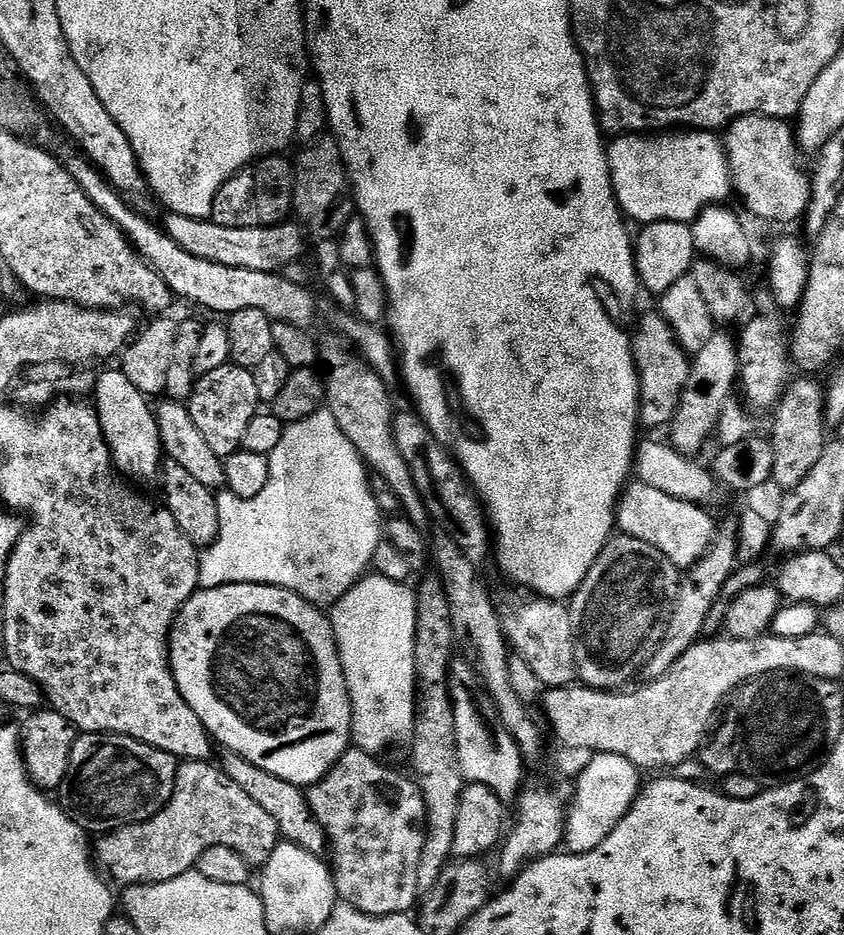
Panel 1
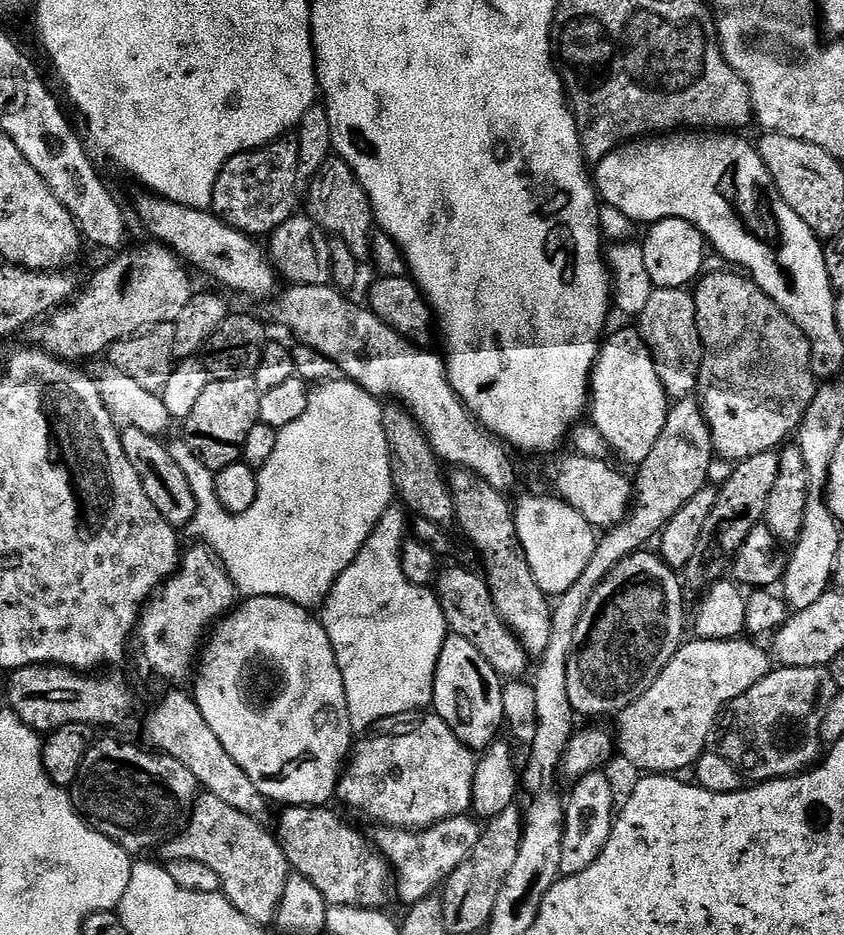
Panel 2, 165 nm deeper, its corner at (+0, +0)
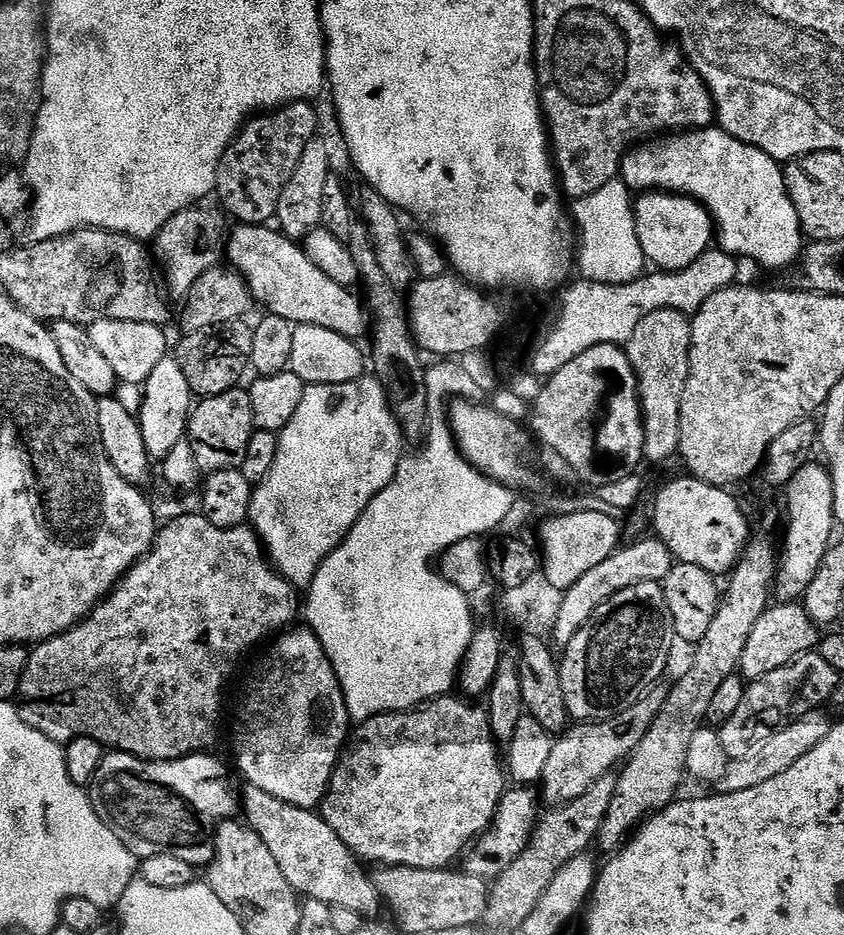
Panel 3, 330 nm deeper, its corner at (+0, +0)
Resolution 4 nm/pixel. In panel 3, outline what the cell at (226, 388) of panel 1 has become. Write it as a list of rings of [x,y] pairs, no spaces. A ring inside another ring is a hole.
[[[237,386],[217,396],[203,397],[188,417],[186,437],[192,444],[198,468],[211,474],[227,468],[239,468],[242,458],[246,458],[246,446],[250,446],[250,438],[255,431],[257,427],[250,410],[250,394]]]

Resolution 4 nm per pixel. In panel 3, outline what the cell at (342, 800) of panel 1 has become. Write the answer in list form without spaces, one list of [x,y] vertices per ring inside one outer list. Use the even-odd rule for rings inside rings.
[[[512,786],[505,791],[499,806],[496,807],[491,826],[481,834],[471,851],[463,857],[463,871],[469,872],[471,876],[494,882],[526,850],[536,830],[536,823],[542,815],[541,801],[537,793],[535,796],[531,792],[532,790],[528,786]]]

